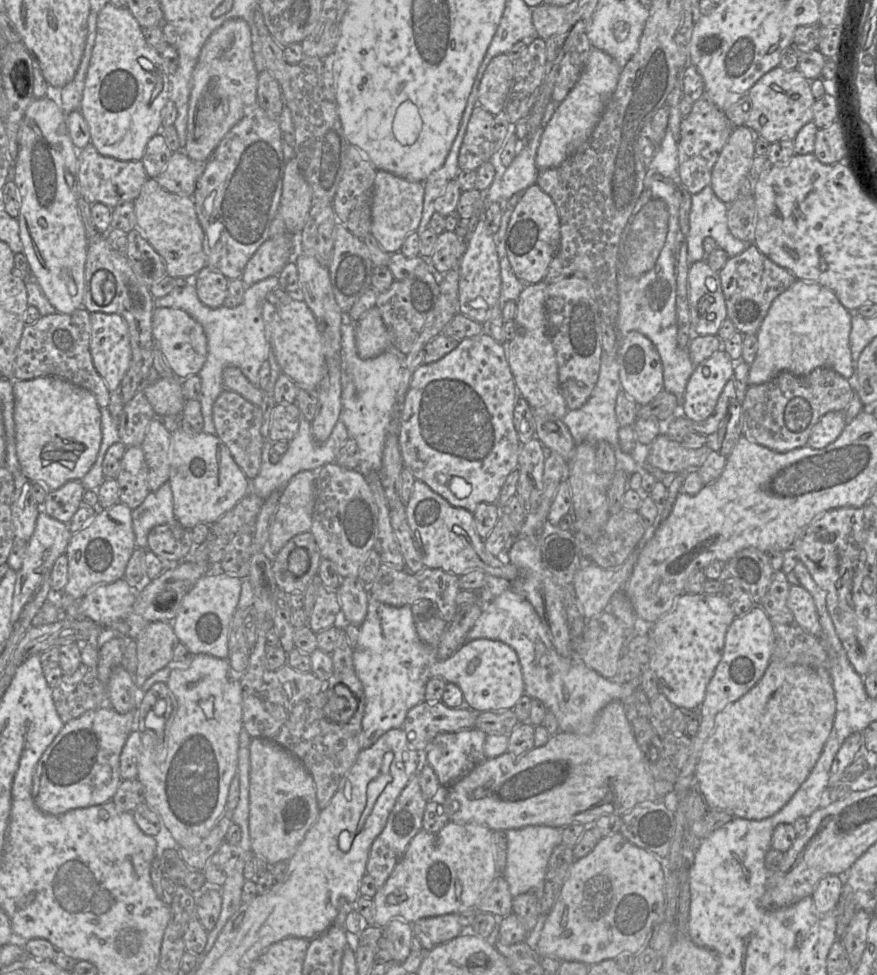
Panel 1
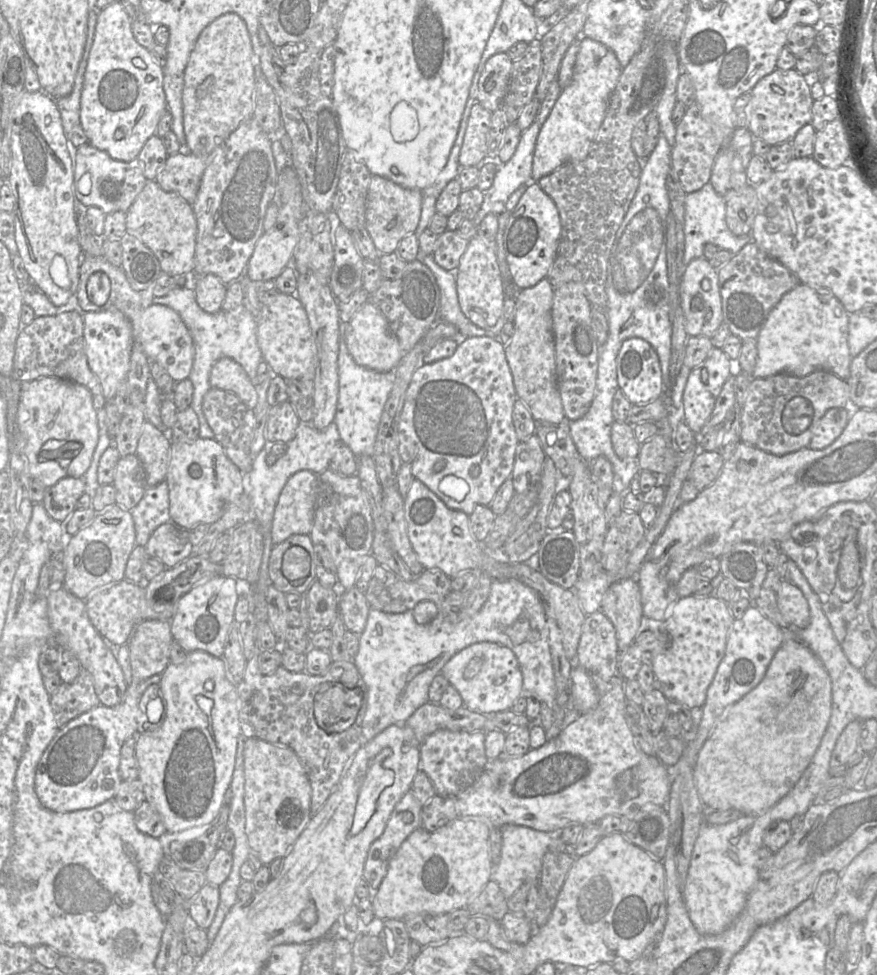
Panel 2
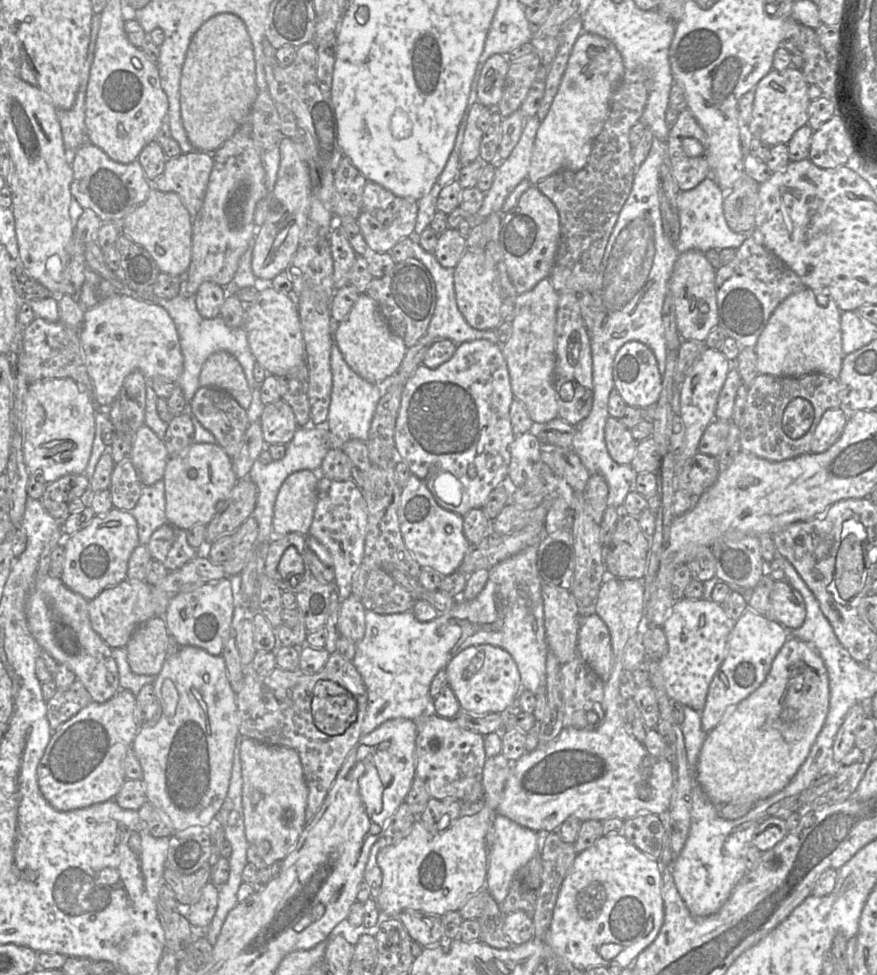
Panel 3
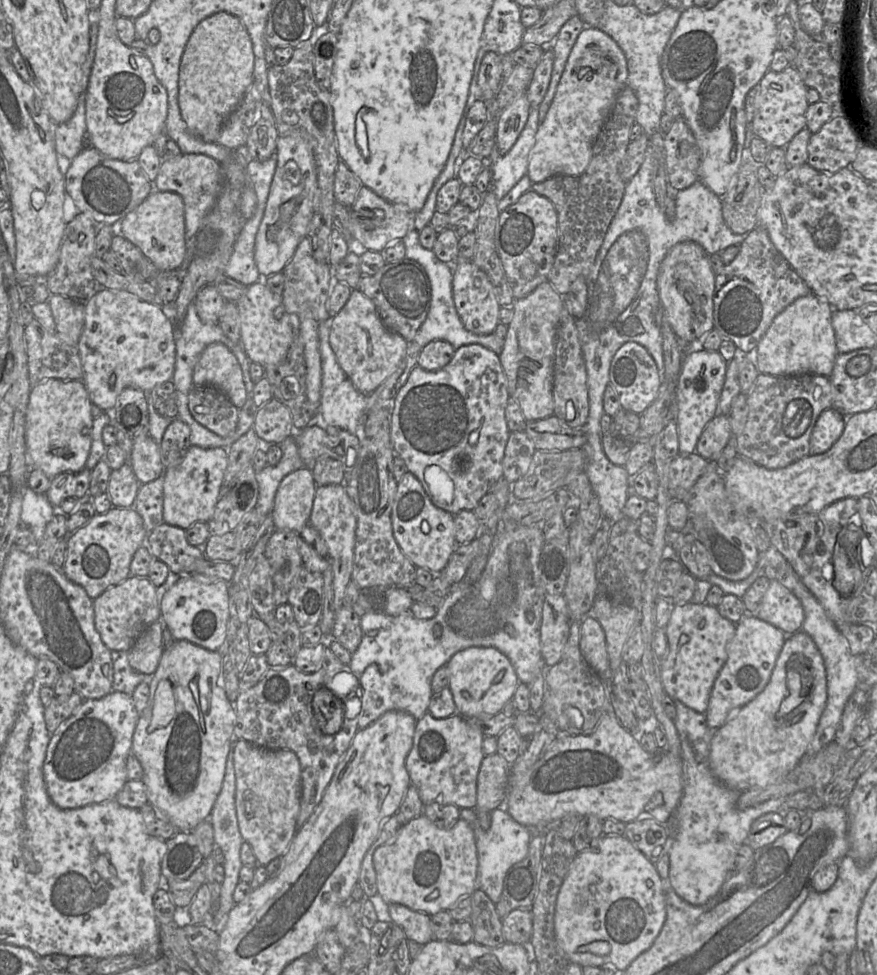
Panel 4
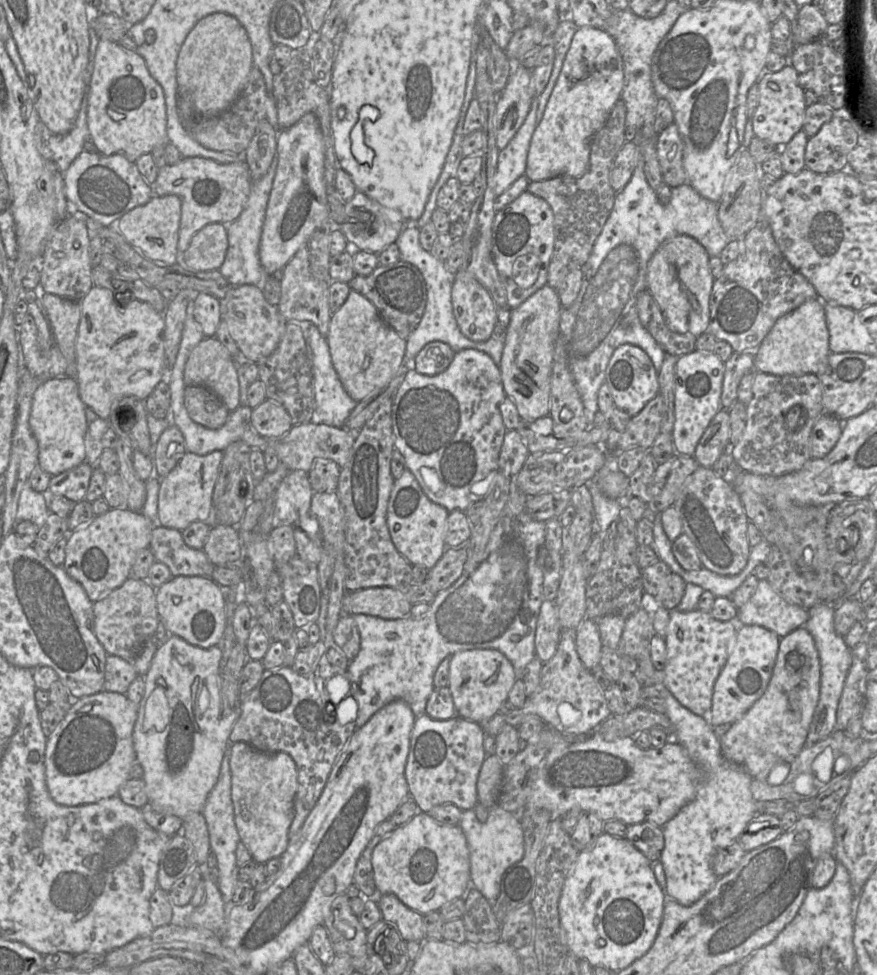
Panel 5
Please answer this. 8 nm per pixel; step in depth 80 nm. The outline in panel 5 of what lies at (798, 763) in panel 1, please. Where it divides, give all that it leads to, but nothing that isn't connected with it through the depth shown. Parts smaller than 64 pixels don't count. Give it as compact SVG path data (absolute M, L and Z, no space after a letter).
M799 627L780 639L772 676L763 695L719 736L723 756L743 766L752 779L766 768L787 764L804 747L820 693L820 660L812 635Z

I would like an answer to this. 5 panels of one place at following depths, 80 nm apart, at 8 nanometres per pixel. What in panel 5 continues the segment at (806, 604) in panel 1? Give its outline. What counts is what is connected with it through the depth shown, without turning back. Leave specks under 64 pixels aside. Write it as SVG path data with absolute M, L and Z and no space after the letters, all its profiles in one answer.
M760 579L749 601L738 608L736 620L739 625L762 626L782 638L806 624L808 610L787 602L768 580Z

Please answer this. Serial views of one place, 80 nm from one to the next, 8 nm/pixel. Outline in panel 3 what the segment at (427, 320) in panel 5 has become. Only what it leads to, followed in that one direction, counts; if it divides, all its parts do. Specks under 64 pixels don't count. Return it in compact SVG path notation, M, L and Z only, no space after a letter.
M414 238L413 258L422 262L435 283L436 306L426 335L436 340L449 339L457 345L480 339L482 333L472 328L460 313L454 288L454 269L444 268L433 252L425 251Z

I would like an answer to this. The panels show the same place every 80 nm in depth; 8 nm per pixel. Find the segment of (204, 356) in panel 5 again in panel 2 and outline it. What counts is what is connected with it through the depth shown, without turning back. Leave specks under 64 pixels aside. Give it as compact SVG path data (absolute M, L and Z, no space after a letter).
M221 358L210 372L211 388L233 392L250 409L254 410L258 402L256 386L254 386L243 367L230 358Z

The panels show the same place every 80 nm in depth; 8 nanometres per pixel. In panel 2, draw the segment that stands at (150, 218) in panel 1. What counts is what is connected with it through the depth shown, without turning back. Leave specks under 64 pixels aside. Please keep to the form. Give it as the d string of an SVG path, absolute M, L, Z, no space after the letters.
M155 180L148 181L126 212L126 232L137 237L155 254L162 272L186 275L195 268L197 221L191 204L176 192L164 191Z

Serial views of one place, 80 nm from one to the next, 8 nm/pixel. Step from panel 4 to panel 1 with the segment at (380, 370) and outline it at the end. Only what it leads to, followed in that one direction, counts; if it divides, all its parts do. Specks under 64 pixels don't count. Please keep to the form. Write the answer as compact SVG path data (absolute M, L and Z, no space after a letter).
M377 307L369 309L354 322L356 322L356 348L360 358L375 358L393 346L391 335Z

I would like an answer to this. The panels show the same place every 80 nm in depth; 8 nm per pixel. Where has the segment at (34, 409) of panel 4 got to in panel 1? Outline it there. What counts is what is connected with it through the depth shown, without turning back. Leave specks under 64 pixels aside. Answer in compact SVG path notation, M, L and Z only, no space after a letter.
M43 376L30 380L15 380L13 381L13 395L16 456L20 465L21 472L31 482L40 482L49 491L57 490L71 480L81 481L95 463L102 441L101 412L95 396L89 390L74 385L73 383L56 376Z

